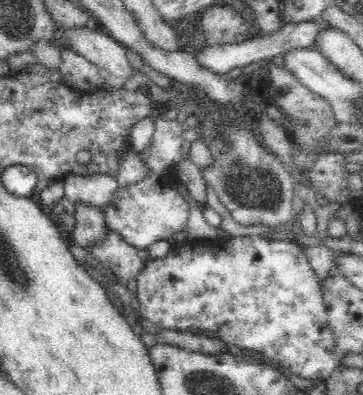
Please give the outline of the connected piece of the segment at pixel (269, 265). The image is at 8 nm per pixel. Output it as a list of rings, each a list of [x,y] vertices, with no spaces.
[[[260,234],[250,237],[229,238],[228,240],[222,240],[221,238],[204,241],[191,240],[190,243],[180,244],[180,247],[171,247],[162,259],[149,259],[146,267],[137,276],[134,289],[136,290],[134,298],[140,301],[139,315],[142,315],[144,319],[148,319],[156,327],[172,329],[178,332],[190,332],[202,336],[213,335],[223,340],[227,345],[236,345],[241,350],[258,351],[258,353],[266,355],[266,357],[269,357],[282,367],[290,369],[298,377],[304,377],[304,379],[326,379],[332,375],[332,371],[336,367],[342,364],[340,356],[334,352],[335,336],[329,327],[320,282],[318,282],[318,278],[316,278],[308,262],[304,250],[290,240],[274,241],[264,239]]]

